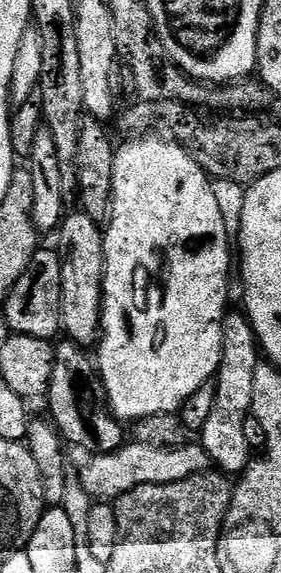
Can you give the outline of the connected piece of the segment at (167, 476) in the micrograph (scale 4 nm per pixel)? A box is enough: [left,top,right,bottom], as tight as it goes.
[79,441,212,501]

